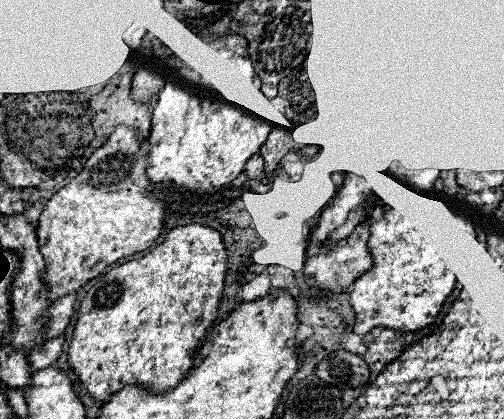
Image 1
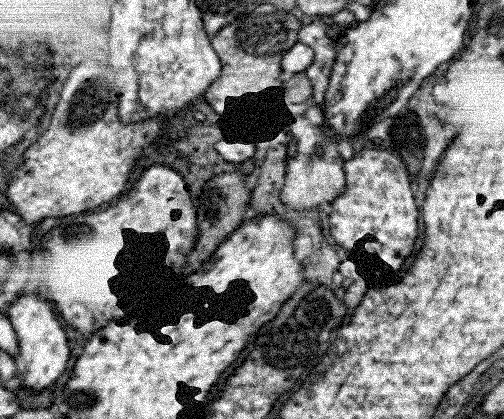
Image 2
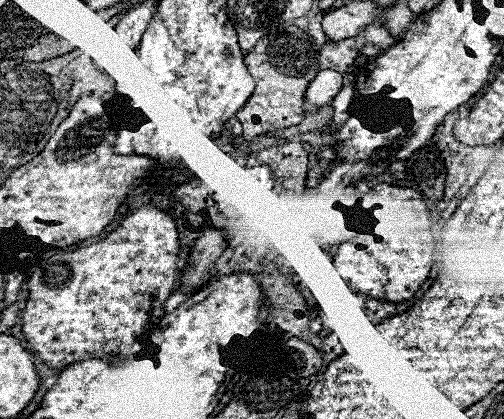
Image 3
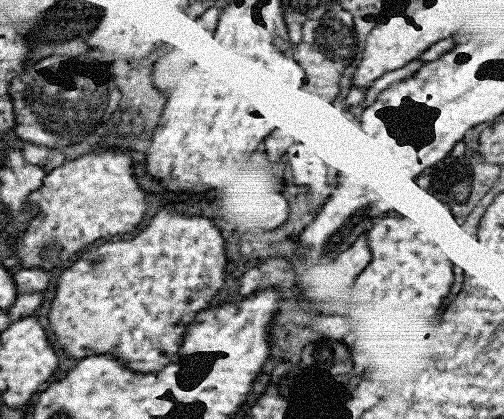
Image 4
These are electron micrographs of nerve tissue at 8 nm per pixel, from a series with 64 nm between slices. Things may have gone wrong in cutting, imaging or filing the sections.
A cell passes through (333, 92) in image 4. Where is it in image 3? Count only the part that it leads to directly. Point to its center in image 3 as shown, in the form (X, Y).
(285, 64)

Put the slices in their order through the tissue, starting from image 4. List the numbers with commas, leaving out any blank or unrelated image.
4, 1, 3, 2

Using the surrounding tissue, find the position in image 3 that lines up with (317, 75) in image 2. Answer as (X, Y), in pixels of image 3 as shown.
(342, 101)

